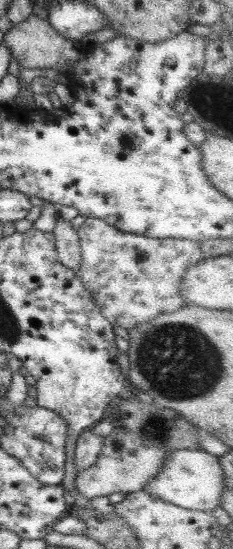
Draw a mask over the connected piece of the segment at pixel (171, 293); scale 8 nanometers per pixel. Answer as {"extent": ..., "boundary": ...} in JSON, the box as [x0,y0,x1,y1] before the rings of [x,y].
{"extent":[76,218,202,331],"boundary":[[[86,218],[76,230],[76,234],[81,251],[80,269],[77,276],[89,292],[94,292],[93,298],[90,296],[91,300],[112,326],[121,326],[128,331],[135,325],[154,319],[157,315],[164,315],[187,305],[186,300],[183,300],[178,292],[178,284],[187,268],[195,266],[195,263],[201,260],[202,252],[197,241],[175,240],[175,238],[161,240],[137,236],[117,230],[104,220],[96,218]]]}

